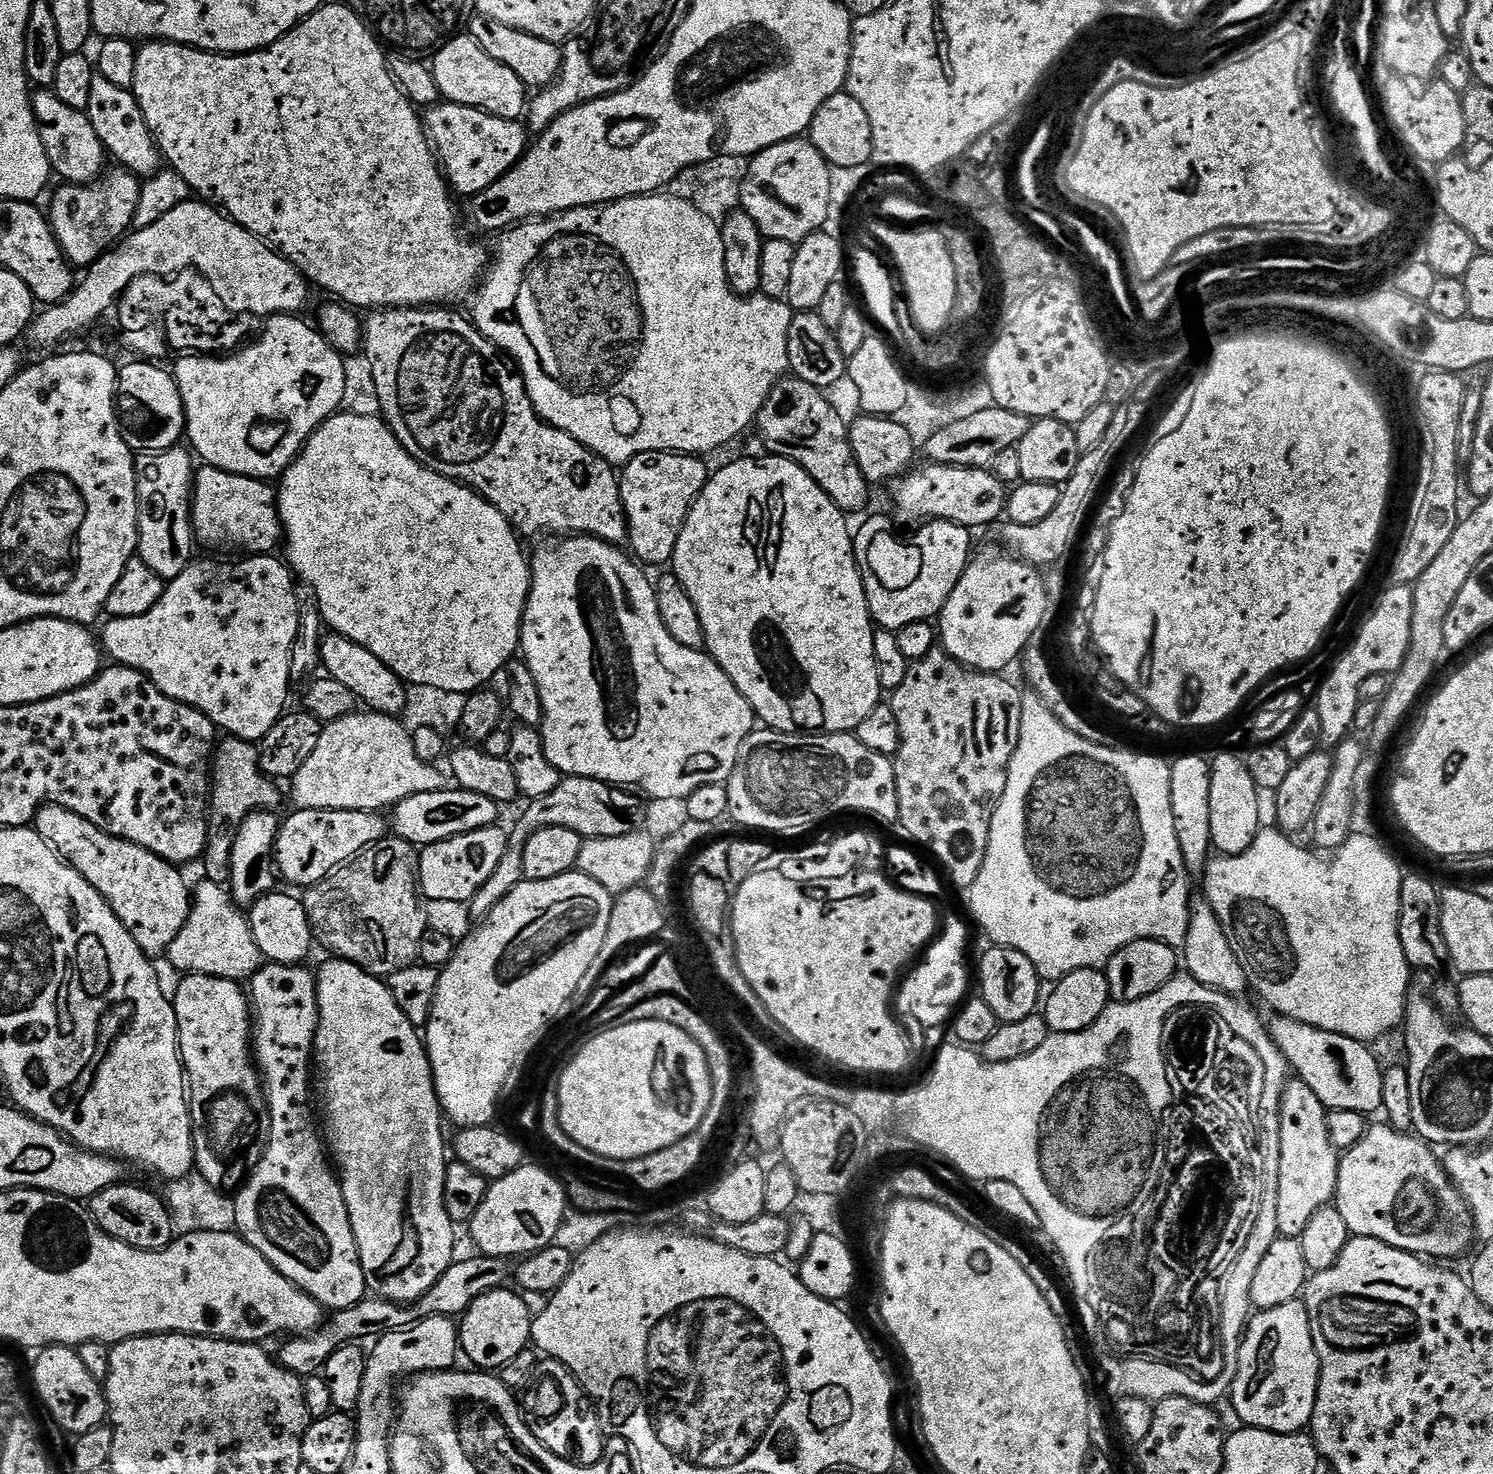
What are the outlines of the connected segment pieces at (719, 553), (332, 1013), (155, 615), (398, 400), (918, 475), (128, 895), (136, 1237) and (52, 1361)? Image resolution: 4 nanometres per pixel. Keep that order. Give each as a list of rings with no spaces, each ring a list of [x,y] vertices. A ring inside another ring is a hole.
[[[764,454],[761,455],[761,457],[761,460],[736,460],[733,464],[728,464],[725,468],[718,469],[717,472],[715,469],[715,471],[709,475],[706,486],[696,495],[696,501],[692,503],[692,508],[688,511],[686,522],[682,526],[682,534],[678,538],[678,546],[672,555],[671,571],[680,579],[682,586],[686,586],[686,594],[690,594],[690,598],[694,602],[694,607],[698,610],[698,618],[702,618],[704,648],[708,655],[718,662],[718,666],[728,675],[730,682],[734,682],[734,686],[738,686],[742,698],[746,698],[746,702],[750,702],[750,706],[756,712],[757,721],[759,721],[765,729],[774,732],[794,732],[800,734],[823,734],[825,732],[855,733],[856,727],[870,715],[870,710],[874,710],[882,703],[882,689],[878,682],[878,666],[874,662],[874,638],[876,637],[874,621],[868,609],[864,580],[860,576],[860,568],[856,564],[854,532],[851,527],[848,529],[849,517],[841,512],[839,506],[824,493],[822,486],[818,486],[818,482],[814,482],[814,478],[810,478],[810,474],[806,474],[806,470],[802,470],[802,466],[798,466],[794,461],[788,459],[787,456]]]
[[[328,958],[315,973],[316,997],[318,998],[318,1026],[316,1027],[316,1046],[314,1049],[314,1068],[321,1072],[318,1092],[324,1095],[324,1120],[322,1116],[322,1132],[326,1137],[326,1148],[338,1169],[340,1189],[346,1202],[346,1210],[350,1214],[350,1226],[354,1230],[354,1238],[360,1255],[360,1265],[364,1271],[364,1283],[373,1297],[389,1300],[395,1304],[413,1305],[446,1274],[446,1270],[454,1262],[456,1252],[456,1232],[454,1221],[446,1214],[444,1205],[444,1179],[448,1173],[448,1164],[444,1160],[444,1132],[440,1129],[442,1109],[436,1096],[436,1087],[432,1077],[432,1067],[428,1057],[428,1049],[424,1046],[421,1033],[410,1022],[410,1018],[394,1002],[394,994],[390,994],[387,983],[381,977],[371,976],[365,968],[350,963],[348,960]]]
[[[272,554],[249,555],[247,558],[237,559],[240,560],[237,564],[219,564],[216,560],[193,559],[192,563],[186,566],[186,570],[178,574],[178,578],[167,581],[162,598],[158,598],[158,602],[154,602],[154,606],[150,606],[146,614],[138,614],[138,618],[112,618],[107,621],[109,624],[105,626],[104,636],[102,635],[102,648],[107,659],[109,656],[112,659],[109,661],[117,665],[138,670],[152,680],[154,686],[162,690],[162,694],[183,704],[189,704],[190,707],[206,714],[206,718],[210,718],[210,722],[215,724],[221,733],[229,737],[259,742],[280,721],[281,716],[289,707],[288,688],[290,689],[292,684],[290,678],[292,647],[294,638],[298,634],[298,598],[296,597],[294,573],[283,559],[275,560],[275,558],[276,556]]]
[[[425,306],[422,308],[386,308],[371,313],[369,320],[362,324],[362,352],[373,364],[370,373],[372,384],[376,387],[376,400],[380,403],[379,411],[382,419],[390,426],[390,430],[398,438],[398,442],[416,461],[425,464],[430,470],[459,480],[461,484],[472,488],[482,498],[489,500],[502,513],[521,537],[536,536],[539,532],[568,532],[564,534],[587,534],[597,540],[605,540],[608,544],[623,545],[628,538],[628,519],[620,497],[618,472],[608,461],[595,456],[582,442],[575,440],[570,434],[558,430],[548,424],[534,410],[524,385],[524,376],[520,366],[508,353],[502,351],[497,344],[487,340],[471,319],[459,316],[444,306]]]
[[[931,462],[925,465],[925,468],[913,467],[895,481],[892,504],[896,507],[895,519],[901,525],[916,526],[923,520],[949,520],[969,530],[977,530],[1005,515],[1009,489],[988,468],[959,468]]]
[[[46,804],[36,809],[34,831],[60,855],[65,864],[69,864],[114,910],[114,914],[126,926],[126,930],[138,942],[140,949],[149,958],[163,957],[170,942],[178,938],[182,926],[192,909],[193,897],[188,896],[188,884],[179,867],[168,860],[150,854],[134,842],[126,842],[117,836],[106,834],[86,822],[78,814],[66,810],[57,804]]]
[[[121,1182],[102,1190],[91,1197],[90,1211],[101,1232],[118,1242],[126,1242],[131,1248],[141,1248],[147,1252],[161,1252],[172,1243],[174,1229],[172,1214],[163,1199],[160,1200],[148,1188],[139,1188],[136,1184]]]
[[[49,1346],[35,1353],[36,1365],[32,1368],[32,1380],[36,1383],[36,1392],[48,1412],[71,1434],[94,1430],[105,1423],[108,1414],[108,1401],[104,1399],[101,1381],[90,1378],[82,1358],[78,1358],[76,1348],[72,1346]]]

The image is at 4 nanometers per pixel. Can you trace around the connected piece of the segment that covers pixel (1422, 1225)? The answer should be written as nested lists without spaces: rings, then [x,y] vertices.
[[[1381,1122],[1373,1123],[1362,1142],[1340,1156],[1334,1207],[1342,1214],[1352,1236],[1369,1236],[1403,1252],[1413,1252],[1415,1256],[1435,1258],[1440,1262],[1462,1255],[1471,1246],[1472,1240],[1477,1239],[1472,1211],[1446,1174],[1441,1157],[1431,1151],[1435,1152],[1419,1136],[1398,1132],[1391,1124]]]

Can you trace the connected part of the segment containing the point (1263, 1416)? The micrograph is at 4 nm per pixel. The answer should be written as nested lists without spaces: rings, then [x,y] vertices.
[[[1303,1299],[1257,1311],[1240,1341],[1238,1374],[1232,1383],[1232,1408],[1250,1428],[1267,1432],[1304,1432],[1312,1423],[1320,1381],[1320,1359],[1310,1334]]]

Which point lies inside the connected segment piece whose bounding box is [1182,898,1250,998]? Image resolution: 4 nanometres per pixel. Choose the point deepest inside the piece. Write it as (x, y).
(1206, 951)

